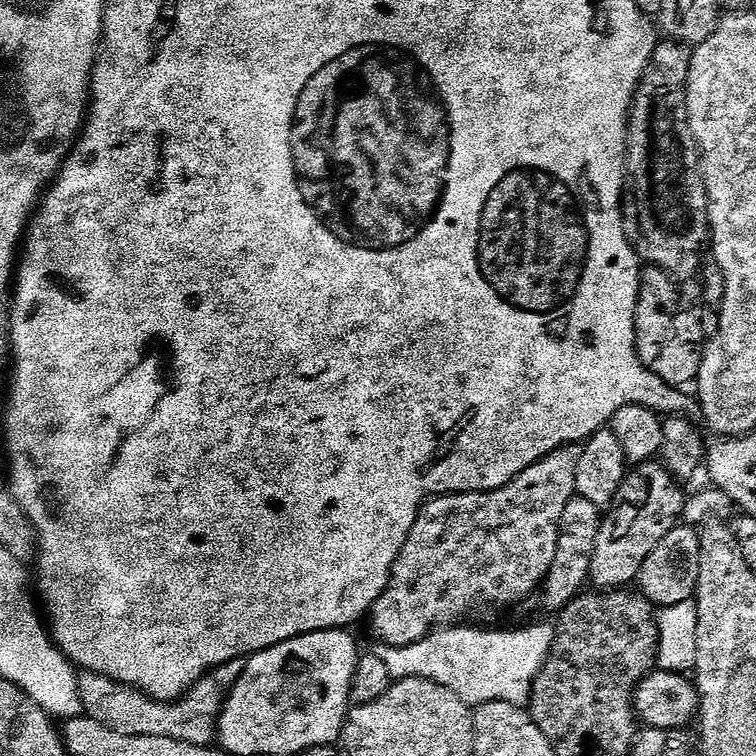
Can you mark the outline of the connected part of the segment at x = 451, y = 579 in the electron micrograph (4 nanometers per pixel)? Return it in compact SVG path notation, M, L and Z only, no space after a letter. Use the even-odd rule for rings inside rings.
M576 446L559 448L546 458L534 462L518 478L514 478L506 486L502 486L493 492L453 492L447 496L437 496L425 503L421 508L410 534L406 538L406 546L398 554L398 558L392 567L392 573L388 579L388 589L374 602L370 613L372 620L372 632L377 636L376 640L381 644L388 644L390 647L410 646L420 639L424 639L437 628L445 626L456 626L467 616L472 616L475 612L480 612L483 608L504 608L507 604L520 604L527 596L537 595L538 589L543 585L544 579L548 576L550 566L554 562L554 554L558 554L558 538L560 537L560 519L566 510L566 502L570 502L572 497L577 495L575 479L578 477L578 464L581 449Z

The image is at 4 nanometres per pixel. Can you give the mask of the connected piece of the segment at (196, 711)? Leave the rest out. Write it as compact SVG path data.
M81 671L78 690L84 712L92 716L102 726L118 730L118 734L134 734L146 738L174 738L194 746L209 747L217 739L220 715L224 709L226 688L213 678L199 680L196 685L179 700L155 700L117 680L106 678L97 672Z

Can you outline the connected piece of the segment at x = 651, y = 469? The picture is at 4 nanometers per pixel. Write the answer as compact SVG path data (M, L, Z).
M660 462L638 464L627 473L601 519L598 542L594 542L590 580L597 589L624 590L639 581L642 562L681 523L686 492L680 488L681 481Z

